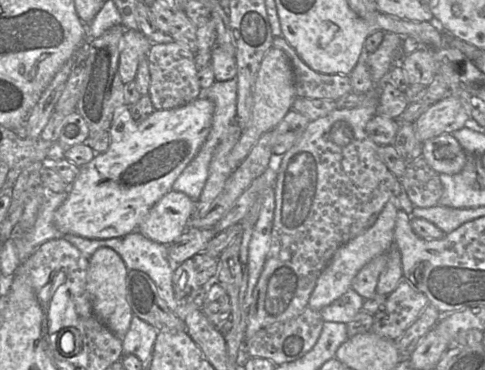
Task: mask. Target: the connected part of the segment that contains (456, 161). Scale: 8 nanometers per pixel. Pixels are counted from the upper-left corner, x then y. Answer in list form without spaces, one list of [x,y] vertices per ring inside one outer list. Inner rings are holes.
[[[449,133],[422,142],[422,157],[438,174],[457,174],[466,163],[463,148],[454,136]]]

